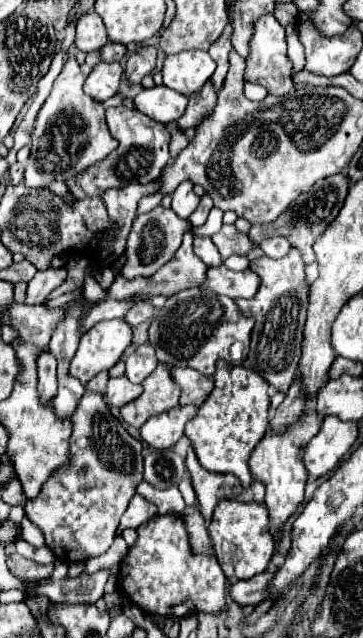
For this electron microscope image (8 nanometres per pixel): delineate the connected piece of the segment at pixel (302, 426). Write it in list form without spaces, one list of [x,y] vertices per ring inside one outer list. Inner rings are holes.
[[[308,410],[284,434],[276,436],[268,430],[266,436],[262,438],[262,442],[258,444],[258,448],[252,452],[250,472],[252,472],[254,480],[260,480],[266,486],[264,504],[270,512],[270,530],[272,530],[272,536],[274,536],[276,544],[280,544],[280,540],[282,540],[284,522],[304,502],[304,486],[306,486],[306,480],[308,480],[308,472],[306,472],[306,466],[304,466],[304,460],[302,460],[302,452],[304,452],[308,440],[314,434],[318,434],[320,426],[322,426],[322,418],[318,414],[314,414],[312,410]]]

